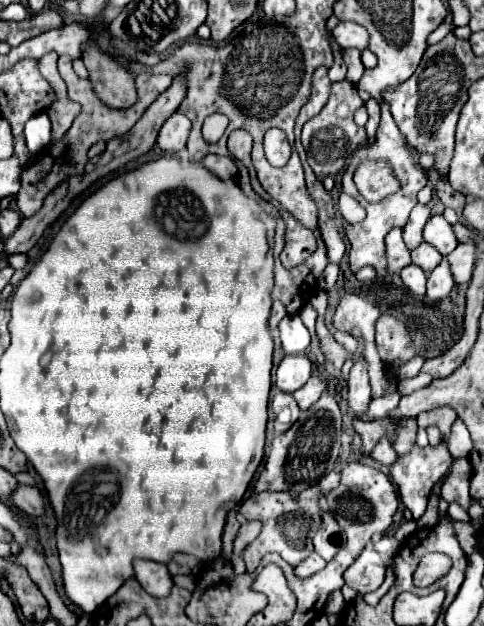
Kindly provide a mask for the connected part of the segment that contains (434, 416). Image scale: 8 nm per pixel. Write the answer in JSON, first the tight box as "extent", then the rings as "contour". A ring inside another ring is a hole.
{"extent":[416,407,458,437],"contour":[[[438,407],[438,409],[432,409],[432,411],[420,413],[416,419],[418,419],[418,427],[436,425],[444,433],[444,437],[448,437],[450,427],[458,419],[458,415],[456,415],[456,411],[452,407]]]}

